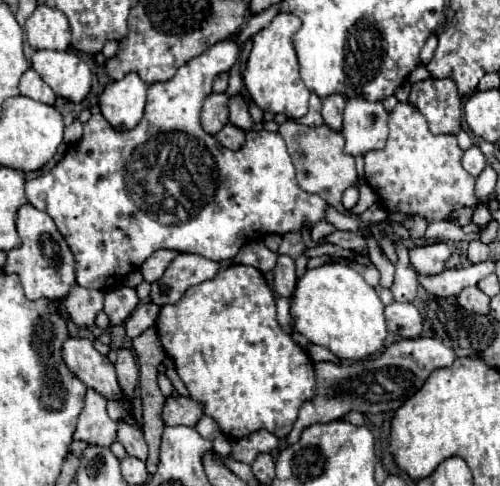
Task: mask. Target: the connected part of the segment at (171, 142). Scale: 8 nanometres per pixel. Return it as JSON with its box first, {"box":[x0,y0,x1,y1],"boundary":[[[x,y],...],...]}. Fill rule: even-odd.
{"box":[26,40,326,290],"boundary":[[[224,40],[180,66],[168,82],[150,84],[144,118],[134,130],[116,132],[102,114],[94,114],[84,124],[82,140],[68,146],[64,158],[50,170],[50,174],[26,184],[28,202],[38,210],[46,210],[72,248],[76,258],[76,282],[80,286],[96,290],[114,288],[122,284],[126,274],[134,272],[160,248],[192,252],[218,262],[232,260],[248,240],[266,234],[282,236],[286,232],[300,232],[304,220],[316,224],[324,218],[326,202],[316,194],[306,194],[298,186],[294,164],[280,134],[268,130],[248,132],[246,144],[238,152],[232,152],[222,148],[212,134],[202,130],[202,100],[212,92],[214,78],[228,72],[236,58],[238,46],[234,40]],[[144,188],[156,190],[146,196]]]}

